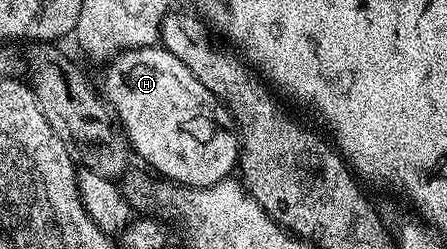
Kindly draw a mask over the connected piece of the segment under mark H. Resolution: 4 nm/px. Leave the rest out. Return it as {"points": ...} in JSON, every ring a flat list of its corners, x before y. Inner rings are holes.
{"points":[[155,44,117,53,109,65,112,66,100,77,100,85,98,81,98,92,123,129,131,152,135,156,137,153,153,174,161,173,156,175,189,189,205,189,233,176,240,160,240,135,232,112,213,93,206,91,206,87,202,87,194,71,190,71,182,59]]}

